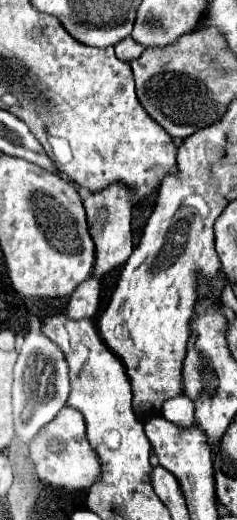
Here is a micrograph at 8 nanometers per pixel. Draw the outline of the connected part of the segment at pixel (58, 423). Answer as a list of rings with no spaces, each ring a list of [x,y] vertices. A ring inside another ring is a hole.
[[[63,407],[57,417],[35,435],[35,439],[29,443],[29,449],[35,471],[43,483],[63,487],[67,491],[79,491],[89,489],[101,473],[99,459],[85,437],[83,415],[73,407]]]

